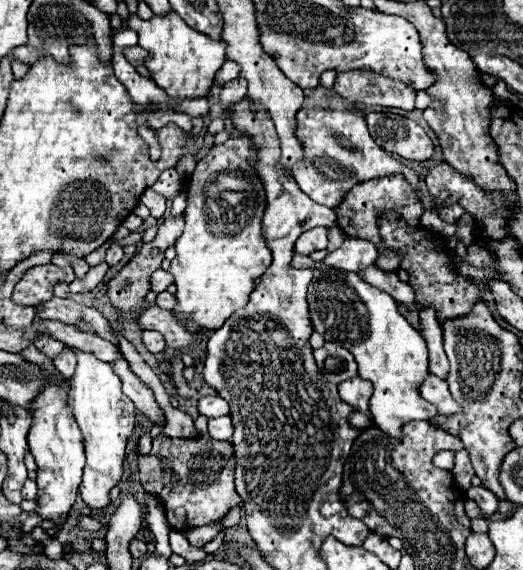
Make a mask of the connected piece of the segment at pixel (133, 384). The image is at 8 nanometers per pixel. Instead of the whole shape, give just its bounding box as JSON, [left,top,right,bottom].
[112,355,162,423]

